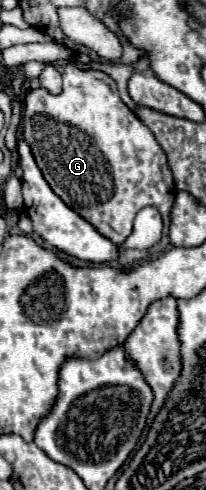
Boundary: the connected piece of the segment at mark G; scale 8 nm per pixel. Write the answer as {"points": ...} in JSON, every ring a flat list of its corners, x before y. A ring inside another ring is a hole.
{"points":[[66,64,64,88,60,94,52,94,46,88,36,88,26,94,24,100,24,136,32,148,34,160,40,166,50,188,82,218,86,218,100,234,110,238,114,244,126,240,132,232,132,220,138,210,146,206,158,208,164,220,162,240,148,250,120,250,120,264,130,266,134,262,148,260,152,254,168,248,168,226,170,208,176,198,172,170,164,156,164,150,152,136,150,128,138,120,138,116,122,102,116,82,100,70,80,70,74,64]]}

